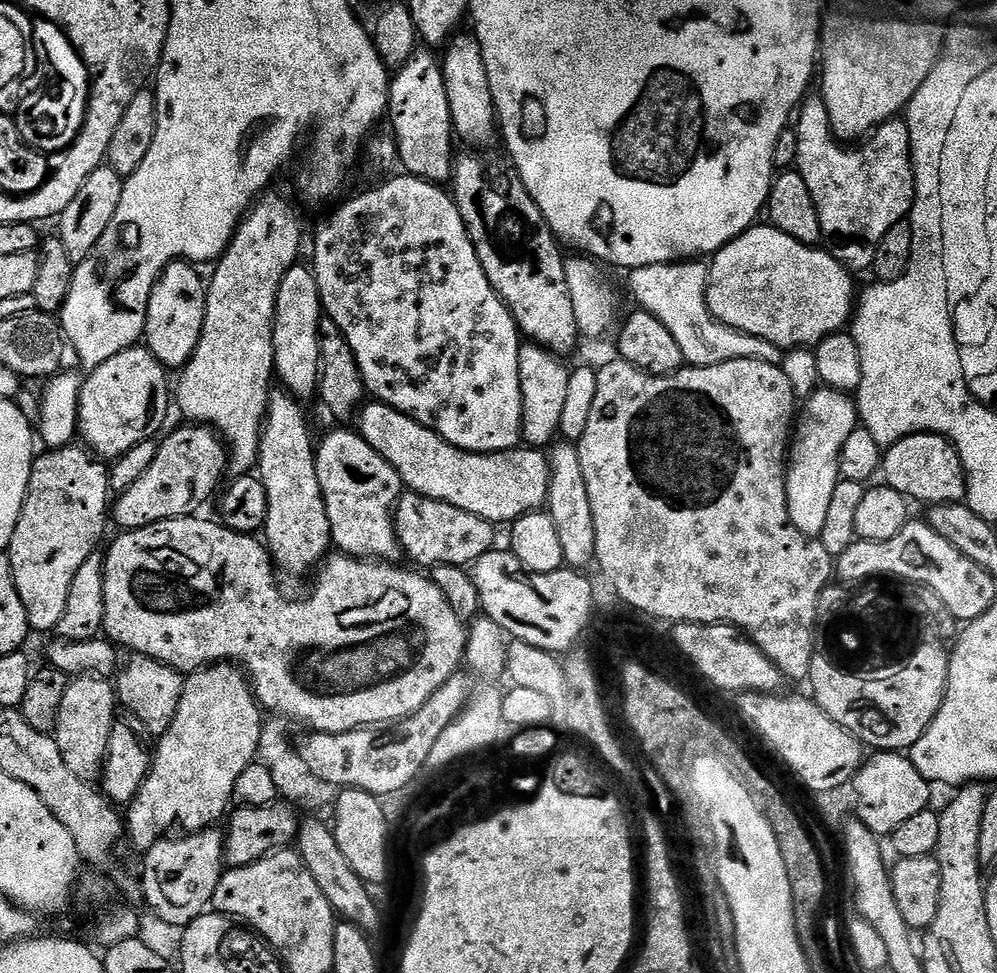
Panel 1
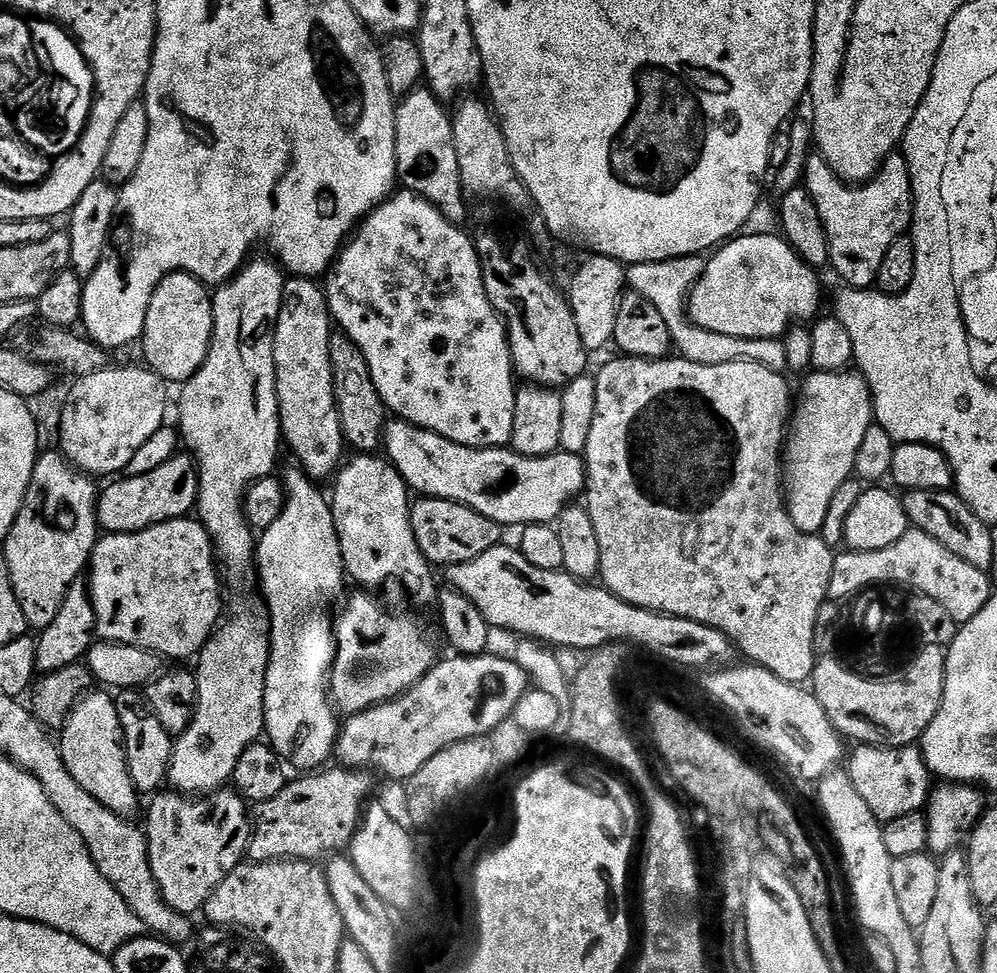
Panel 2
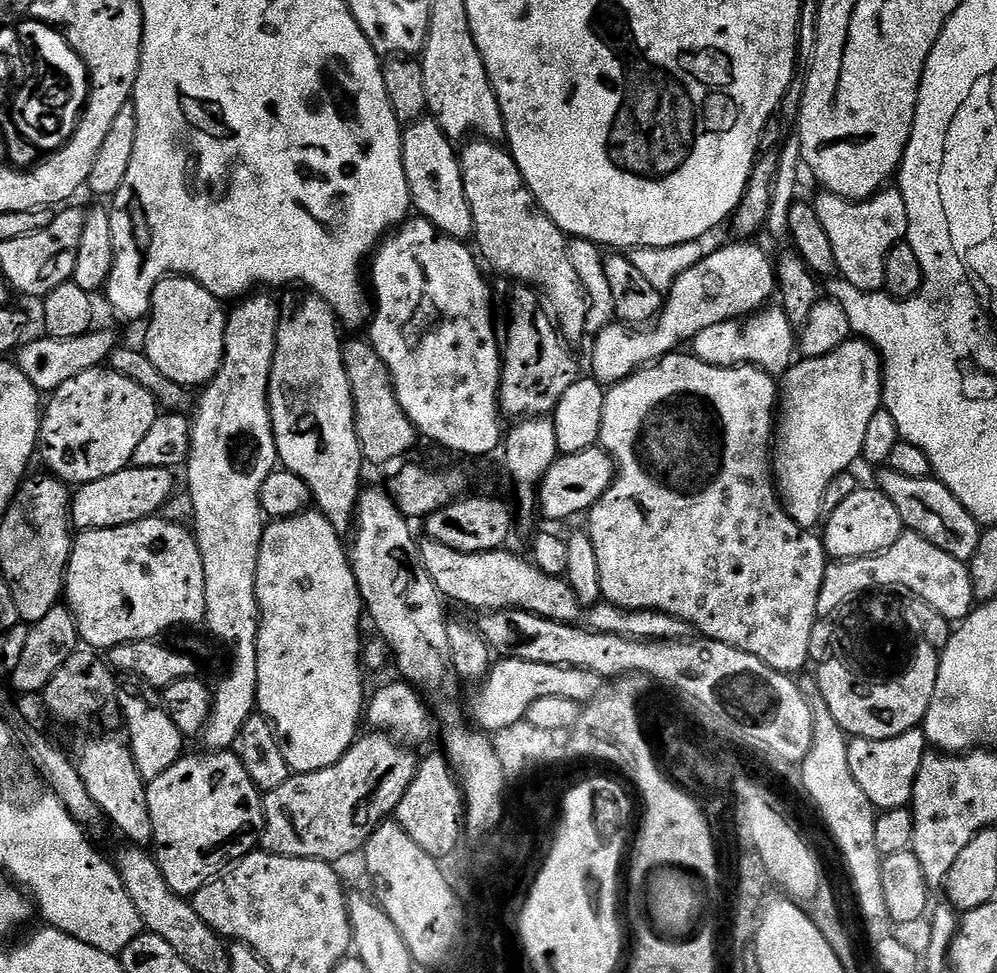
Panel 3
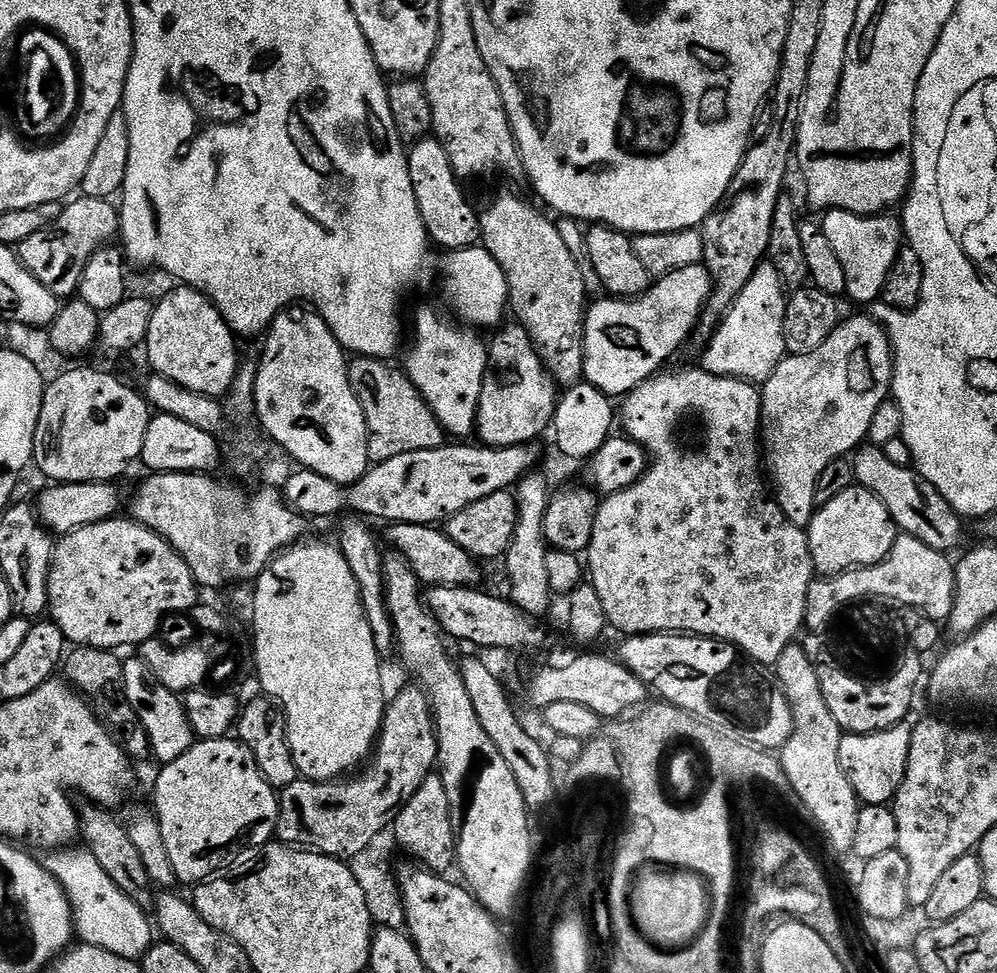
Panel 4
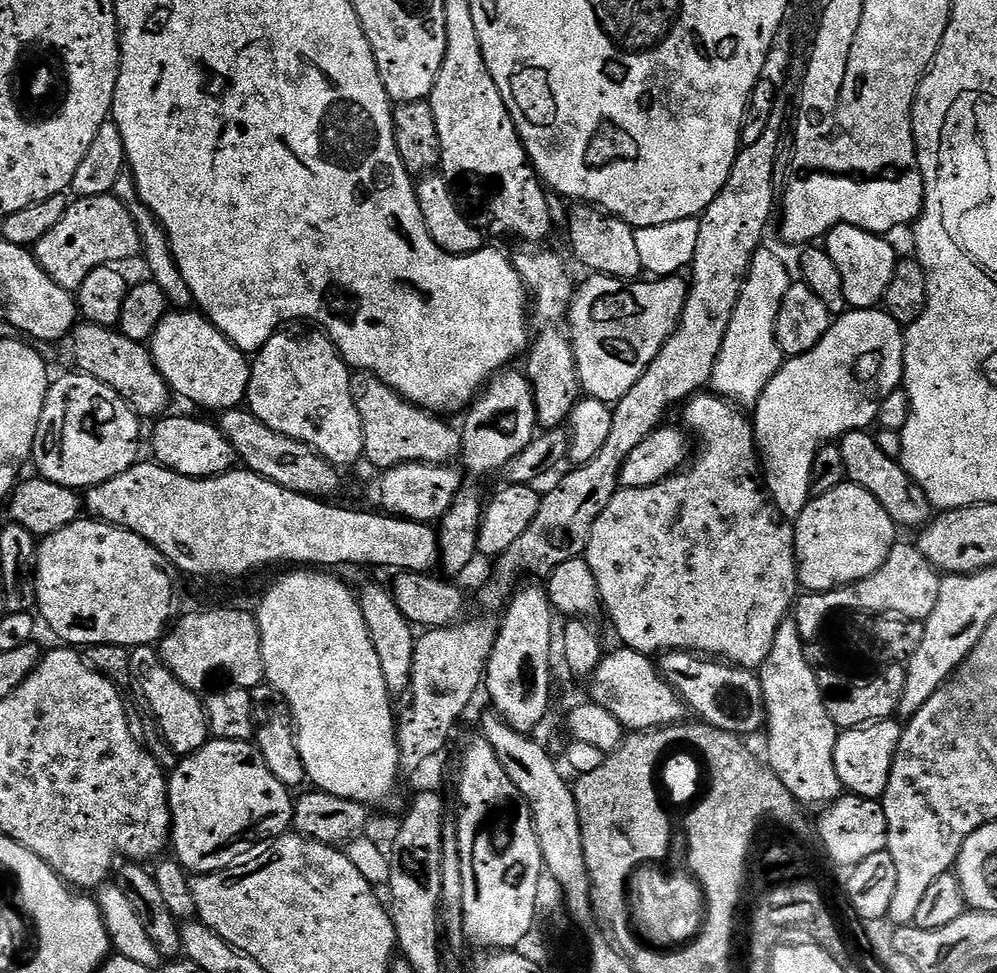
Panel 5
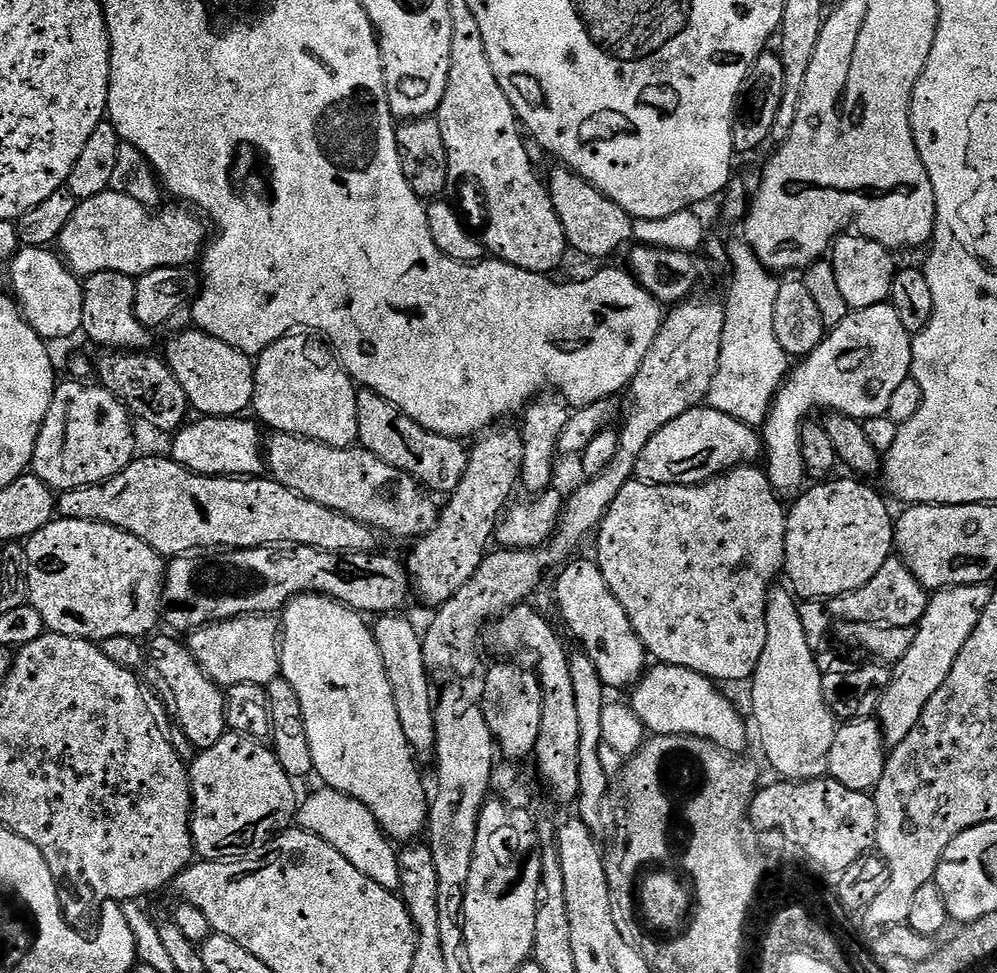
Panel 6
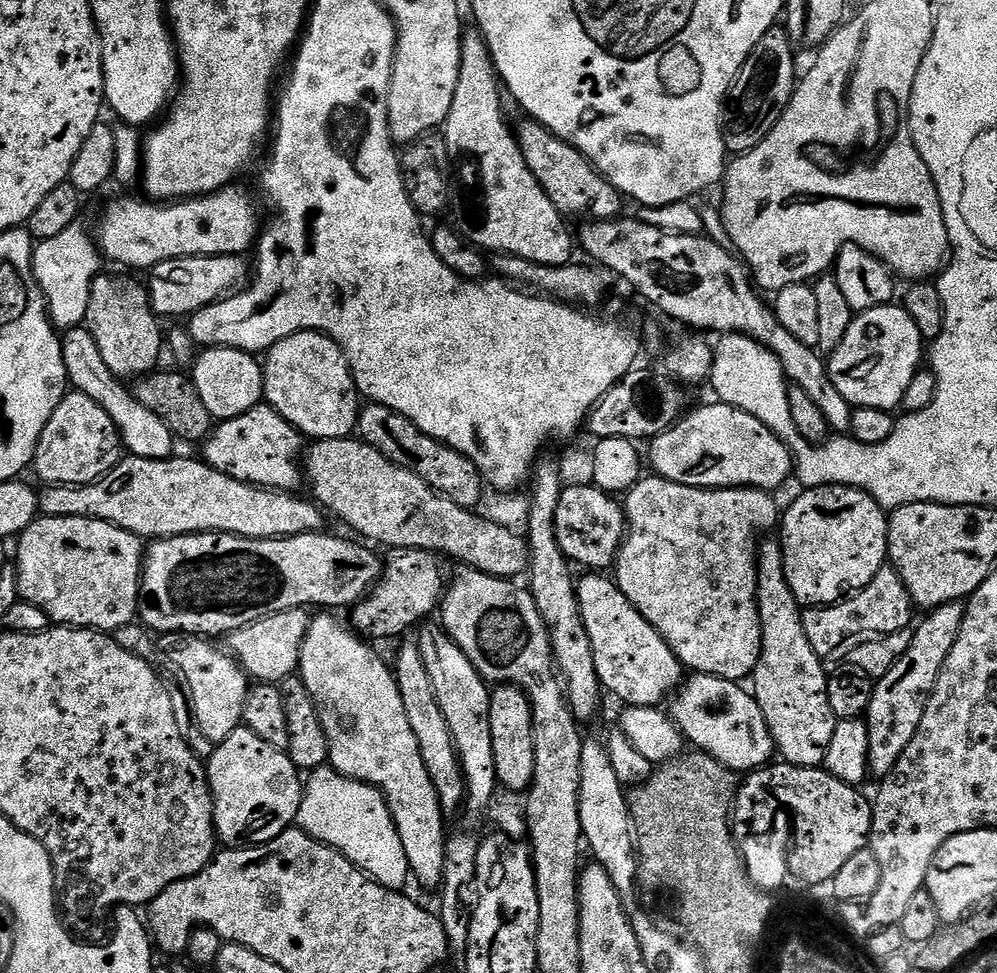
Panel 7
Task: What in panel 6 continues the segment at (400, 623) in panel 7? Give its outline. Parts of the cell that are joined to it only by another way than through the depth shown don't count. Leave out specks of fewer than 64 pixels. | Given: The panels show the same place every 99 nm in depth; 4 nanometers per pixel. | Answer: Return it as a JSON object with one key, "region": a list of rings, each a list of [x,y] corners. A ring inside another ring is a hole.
{"region":[[[496,426],[485,431],[475,441],[477,444],[471,445],[466,474],[462,482],[458,482],[456,489],[447,497],[448,505],[440,508],[440,517],[436,519],[436,529],[419,537],[411,545],[412,553],[409,554],[408,560],[406,559],[408,579],[415,599],[417,596],[424,604],[432,604],[431,606],[445,604],[447,600],[454,598],[454,594],[458,594],[458,590],[462,590],[462,586],[466,586],[466,582],[470,582],[470,578],[474,578],[474,570],[482,566],[484,557],[493,543],[498,517],[509,507],[513,499],[511,498],[512,491],[520,484],[520,471],[522,470],[520,428],[516,426],[514,428],[500,427],[504,426]]]}

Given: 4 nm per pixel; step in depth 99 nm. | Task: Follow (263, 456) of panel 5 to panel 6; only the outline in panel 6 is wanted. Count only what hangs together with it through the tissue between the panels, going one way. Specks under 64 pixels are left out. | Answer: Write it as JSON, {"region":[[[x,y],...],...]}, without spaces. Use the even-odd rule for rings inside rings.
{"region":[[[277,432],[269,437],[266,440],[267,471],[271,479],[291,492],[297,492],[310,502],[318,502],[318,506],[346,514],[346,518],[354,518],[354,522],[362,522],[377,533],[385,532],[407,542],[436,529],[440,508],[424,485],[410,474],[390,466],[390,462],[382,462],[382,458],[367,448],[335,448],[289,432]]]}

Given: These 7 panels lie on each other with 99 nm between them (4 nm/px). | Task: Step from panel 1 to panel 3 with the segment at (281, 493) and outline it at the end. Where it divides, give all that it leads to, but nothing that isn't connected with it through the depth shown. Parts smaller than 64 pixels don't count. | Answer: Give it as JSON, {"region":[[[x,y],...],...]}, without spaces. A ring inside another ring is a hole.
{"region":[[[318,510],[303,512],[301,516],[292,516],[288,520],[277,520],[269,523],[264,529],[262,546],[258,554],[258,578],[256,593],[260,607],[260,629],[256,653],[258,654],[258,686],[256,687],[256,702],[259,715],[267,716],[276,732],[276,741],[280,744],[282,758],[286,758],[289,769],[293,773],[317,772],[326,766],[334,766],[343,758],[358,739],[362,721],[366,716],[366,692],[364,696],[364,675],[362,667],[362,643],[360,644],[360,616],[365,615],[364,602],[360,598],[358,582],[354,578],[354,570],[350,559],[349,549],[342,541],[341,533],[330,526],[330,522]]]}

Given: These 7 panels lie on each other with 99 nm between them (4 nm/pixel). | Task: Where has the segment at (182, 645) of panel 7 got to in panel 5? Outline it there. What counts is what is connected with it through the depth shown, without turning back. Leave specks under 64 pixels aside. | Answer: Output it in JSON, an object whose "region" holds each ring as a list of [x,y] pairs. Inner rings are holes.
{"region":[[[139,644],[131,649],[130,670],[135,687],[140,687],[150,711],[156,715],[155,727],[159,728],[163,740],[170,742],[177,757],[193,756],[210,739],[208,714],[204,709],[201,693],[181,682],[161,660],[159,651],[153,645]]]}

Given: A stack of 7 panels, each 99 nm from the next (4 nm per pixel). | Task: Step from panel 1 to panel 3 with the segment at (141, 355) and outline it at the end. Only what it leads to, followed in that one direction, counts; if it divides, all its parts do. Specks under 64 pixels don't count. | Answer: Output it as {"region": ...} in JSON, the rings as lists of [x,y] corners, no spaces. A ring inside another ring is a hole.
{"region":[[[104,366],[91,368],[78,374],[78,378],[70,378],[70,382],[62,382],[62,386],[58,386],[58,390],[47,397],[42,408],[38,452],[41,457],[44,455],[48,463],[47,471],[65,484],[89,484],[98,478],[118,474],[118,470],[132,464],[134,450],[138,450],[142,438],[146,438],[150,426],[154,426],[157,415],[156,400],[146,390],[142,390],[138,382],[130,382],[130,378],[122,378],[122,374]]]}

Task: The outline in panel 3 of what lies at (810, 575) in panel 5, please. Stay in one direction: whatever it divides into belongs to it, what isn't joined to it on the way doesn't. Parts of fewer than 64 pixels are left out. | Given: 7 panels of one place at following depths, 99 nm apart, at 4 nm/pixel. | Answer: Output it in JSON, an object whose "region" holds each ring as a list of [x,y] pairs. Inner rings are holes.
{"region":[[[876,486],[857,487],[856,492],[844,499],[838,510],[834,510],[834,514],[826,517],[823,528],[824,550],[836,562],[857,560],[885,552],[890,546],[894,546],[894,542],[898,542],[898,538],[906,530],[894,502],[890,502],[890,498],[886,498],[886,494]]]}

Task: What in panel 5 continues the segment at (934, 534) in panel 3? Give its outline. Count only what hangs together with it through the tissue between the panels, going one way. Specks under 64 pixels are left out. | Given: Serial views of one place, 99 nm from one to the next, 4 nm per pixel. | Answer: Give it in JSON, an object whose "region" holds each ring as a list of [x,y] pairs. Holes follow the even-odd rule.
{"region":[[[871,431],[848,432],[840,437],[838,443],[848,480],[862,486],[862,490],[870,490],[870,494],[874,494],[874,498],[882,502],[882,510],[886,510],[886,514],[890,514],[890,518],[901,529],[919,530],[933,519],[934,509],[931,502],[925,498],[923,490],[914,487],[912,479],[906,474],[899,460],[890,458],[878,447],[876,437]]]}

